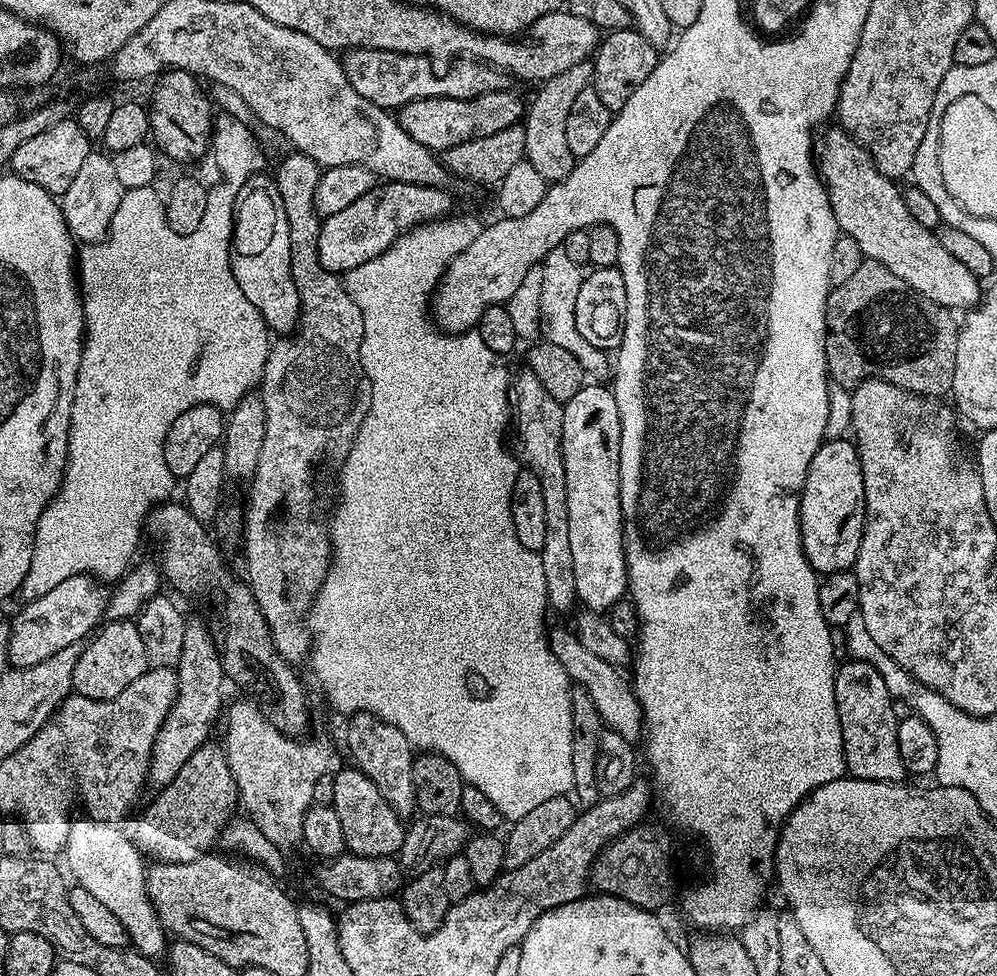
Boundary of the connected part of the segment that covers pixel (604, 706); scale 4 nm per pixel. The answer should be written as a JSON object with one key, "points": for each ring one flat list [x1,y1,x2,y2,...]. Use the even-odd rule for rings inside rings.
{"points":[[564,628,547,629,548,649,554,654,560,665,566,670,569,681,575,687,585,688,598,714,601,725,607,731,617,732,626,740,639,741,642,736,642,717,640,714,640,704,636,701,636,695,632,691,629,681,626,679,619,667,602,658,590,654,590,650,582,647,582,642,578,642,575,631]]}

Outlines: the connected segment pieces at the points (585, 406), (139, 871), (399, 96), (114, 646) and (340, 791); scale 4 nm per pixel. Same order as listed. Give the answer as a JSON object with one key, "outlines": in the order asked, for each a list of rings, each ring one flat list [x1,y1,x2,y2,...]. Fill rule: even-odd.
{"outlines":[[[586,382,574,398,563,401,562,405,562,466,566,476,566,514,570,518,576,599,590,611,603,613,623,601,628,590,618,490,618,446,622,438,618,402,607,383]],[[73,819,68,825,68,841,62,853,62,859,68,863,67,875,76,879,73,880,75,887,90,890,90,894,94,894,94,898,118,918,135,951,149,958,163,957,166,933,150,902,145,857,125,829,123,832,120,826,107,820,83,819]],[[349,48,343,53,342,63,344,73,362,94,374,106,385,110,399,110,404,104,411,100,421,100,422,98,474,98,478,94,487,92,499,92,505,87,505,73,496,71,489,64,481,64,467,58,461,58,445,67,444,72,439,76,437,69,431,60,425,56,415,56,414,54,402,54,401,52,391,52,390,50,370,50,369,48]],[[135,619,108,620,83,645,81,656,74,667,72,687,75,695,86,698,95,700,118,698,118,694,122,694,122,690,126,690,126,686,130,686,130,682,134,682,148,671,149,667,146,650,142,646,142,637,138,634]],[[347,766,334,775,334,800,332,808,342,822,342,835,346,837,346,849,351,855,366,858,392,858,399,853,404,841,405,827,401,817,378,794,378,788,359,768],[401,824,401,826,400,826]]]}

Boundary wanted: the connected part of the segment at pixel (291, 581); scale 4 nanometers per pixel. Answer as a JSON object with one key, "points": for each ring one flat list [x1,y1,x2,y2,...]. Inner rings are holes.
{"points":[[292,150,289,153,274,171,274,179,278,194,282,196,282,210,286,210,286,226,290,226,290,270,294,286,298,286,300,323,291,338,277,339,280,341,269,347,264,374,260,377,258,394,266,406,266,434,262,437,258,466,247,485,248,509,242,512,242,541,244,564,248,567,246,583,268,624,272,645,279,656,304,658,310,651,308,625,305,623,308,610,332,564,330,528,325,521,324,524,320,521,320,512,316,509,316,504,320,508,327,504,329,507,328,488,324,484,316,488,312,467,336,470,343,464,368,413,370,381,360,364,360,340,364,336,362,310,358,310,354,298,350,298,343,279,337,273,323,269,318,258,316,247,322,219,315,212,314,190,322,169,301,152]]}

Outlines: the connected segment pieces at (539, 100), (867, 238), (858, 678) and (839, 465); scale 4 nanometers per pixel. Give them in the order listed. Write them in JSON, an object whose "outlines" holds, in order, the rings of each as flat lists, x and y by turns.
{"outlines":[[[588,60,578,62,578,66,570,66,570,70,562,70,554,78,543,81,533,98,532,104,527,105,526,115,522,123,526,130,526,150,524,151,527,162,542,174,542,178,555,182,566,178,577,157,573,156,570,146,566,146,566,118,570,114,570,106,574,98,582,94,592,83,592,65]],[[833,126,821,140,819,137,814,148,814,156,818,161,820,179,824,181,824,187,828,190,836,225,840,227,843,235,849,236,854,242,858,242,858,246,862,246,864,257,886,266,890,274,898,274,898,278,902,278,902,282,909,284,918,294,930,298,930,302,940,304,946,309,971,310,980,303,981,277,970,274,970,270,966,270,966,266,962,266,958,258,953,258,946,251,946,246,942,246,939,235,933,229,922,226,922,223,910,216,897,181,886,178,879,172,868,151,851,134,839,126]],[[851,658,845,659,845,664,842,663,836,669,836,685,834,686,834,694,836,695,836,705,838,706,838,722,842,726,842,746,844,747,844,767,849,777,858,780,886,780,889,782,900,782,905,779,906,765,900,751,898,750,898,715,896,716,896,708,894,698,890,694,890,690,886,690,886,682,882,682,882,674,878,674,878,670,874,670,874,666,865,660,854,660]],[[825,439,818,446,800,488,800,541,817,574,849,571,856,563,864,529,864,483,855,443]]]}

